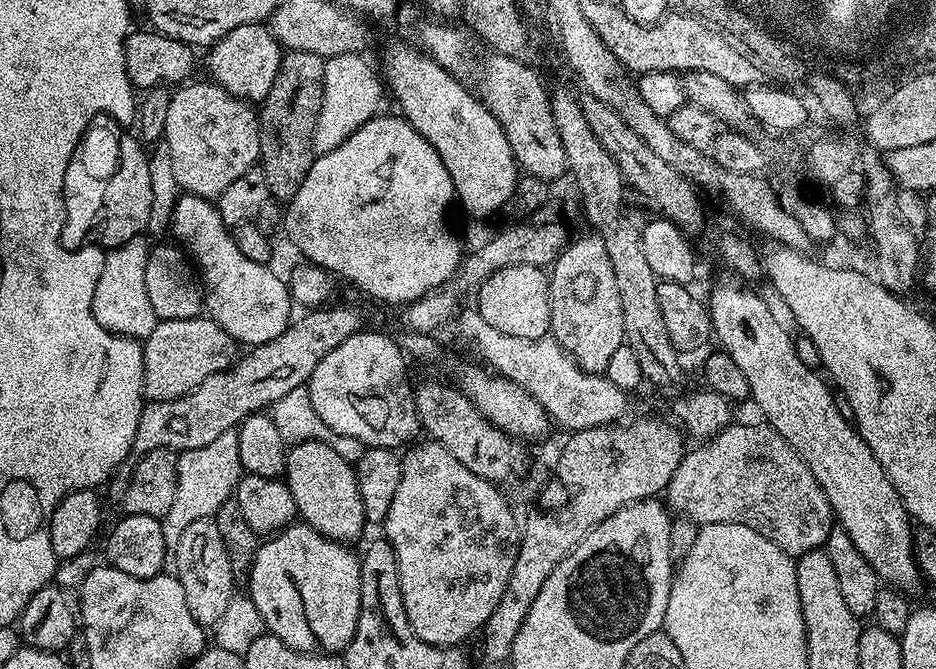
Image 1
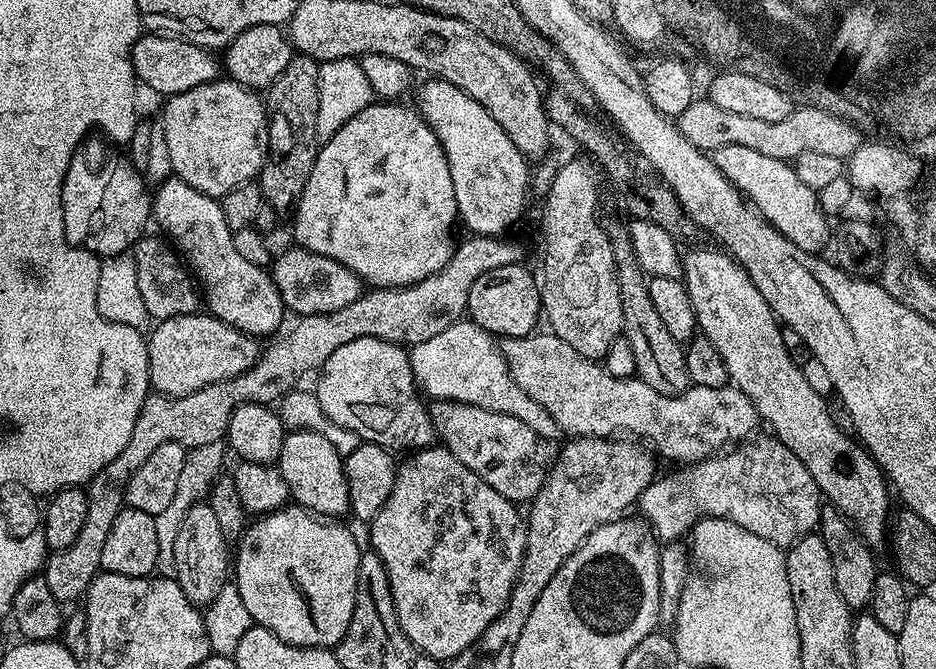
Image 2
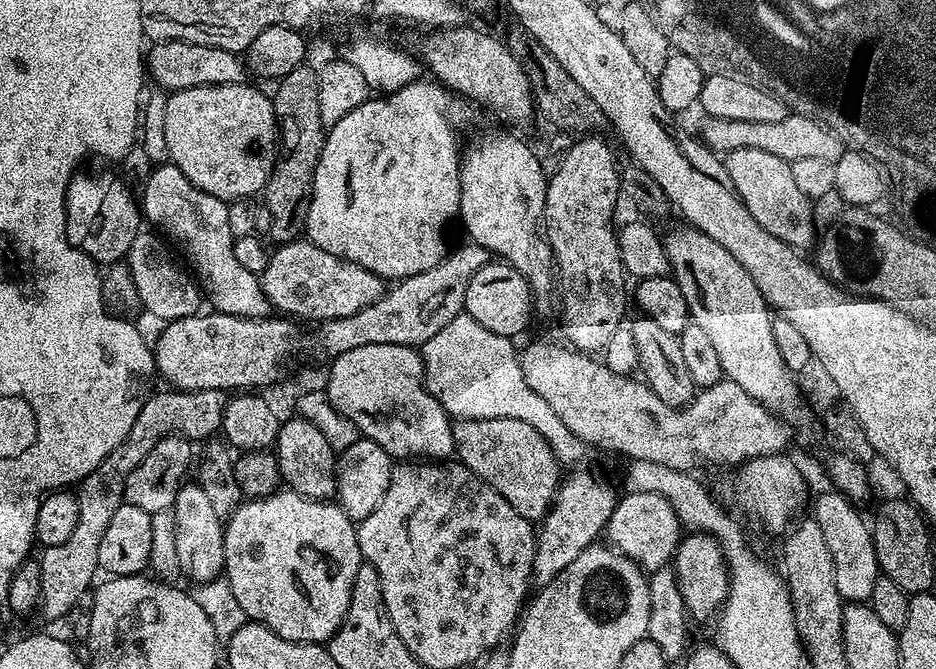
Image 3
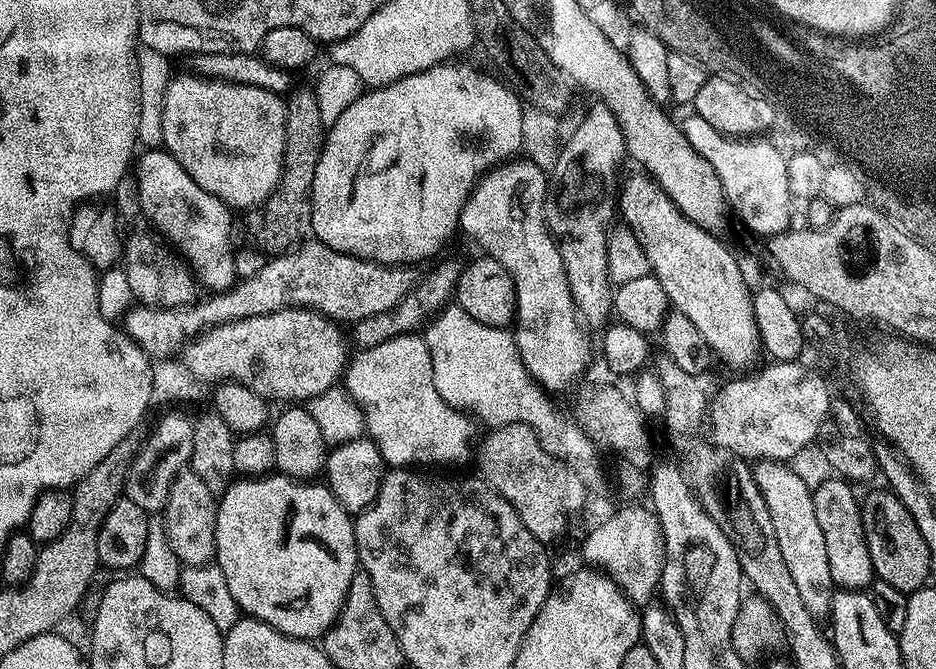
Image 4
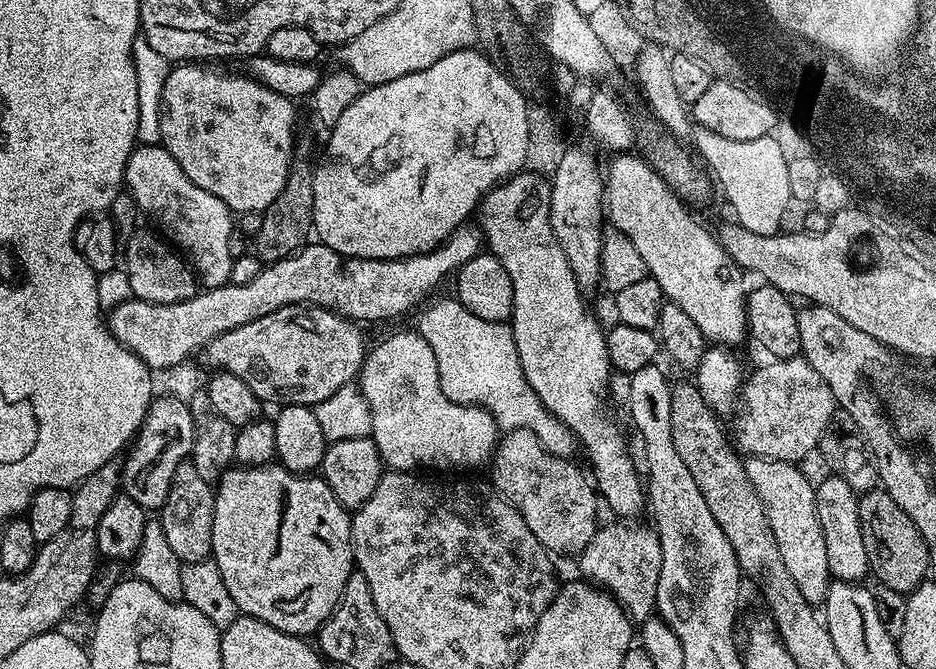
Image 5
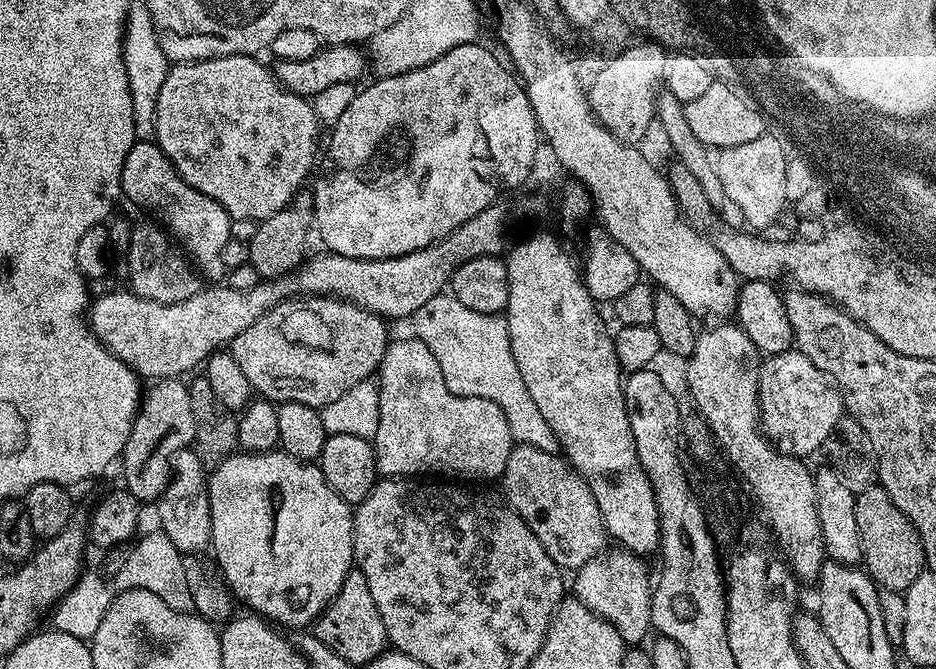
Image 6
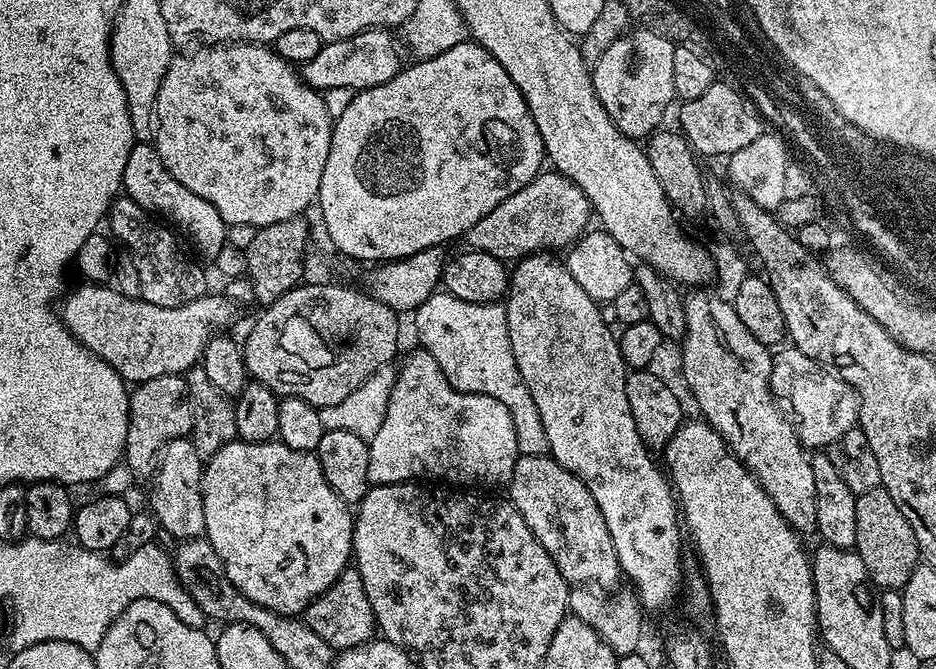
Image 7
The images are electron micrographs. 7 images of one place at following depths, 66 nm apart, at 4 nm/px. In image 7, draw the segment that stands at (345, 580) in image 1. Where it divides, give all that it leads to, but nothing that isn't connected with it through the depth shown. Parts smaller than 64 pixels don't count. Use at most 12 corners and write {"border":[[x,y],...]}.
{"border":[[315,452],[207,457],[204,536],[230,582],[300,616],[353,559]]}

